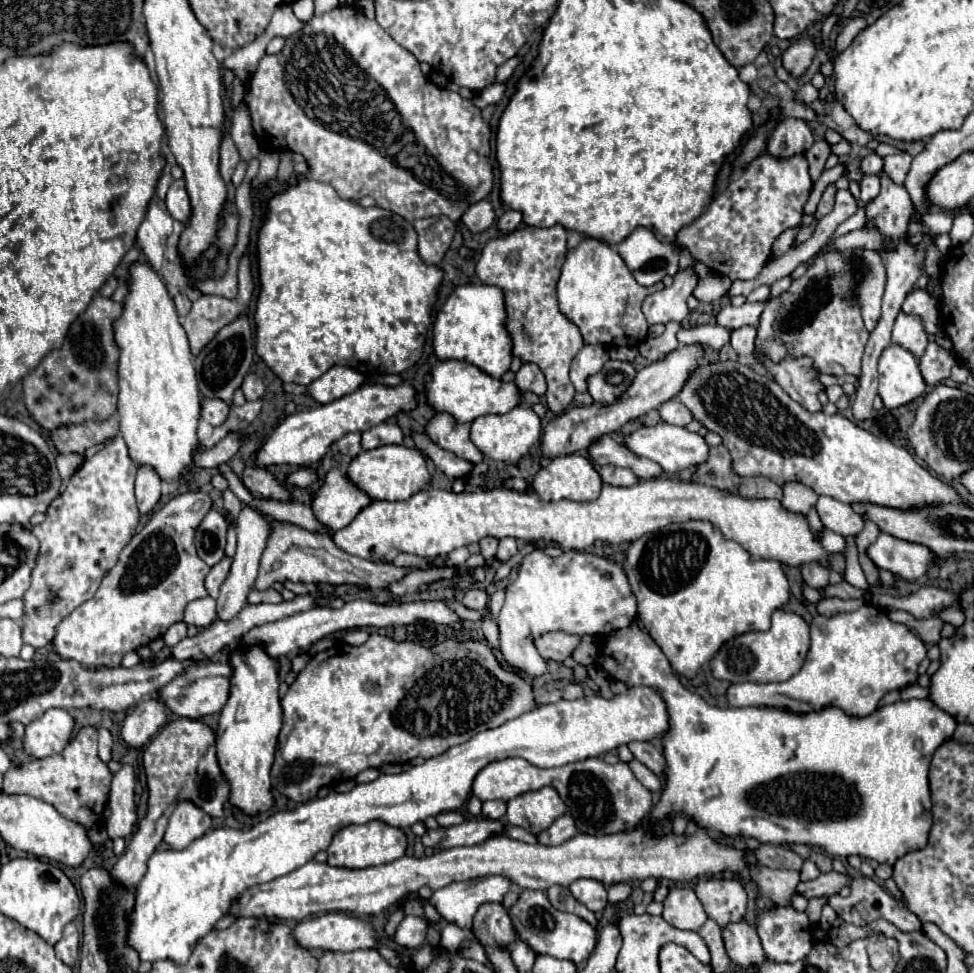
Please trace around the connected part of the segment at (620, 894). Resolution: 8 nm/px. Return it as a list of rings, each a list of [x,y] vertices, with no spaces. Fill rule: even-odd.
[[[618,883],[608,889],[607,898],[612,904],[616,904],[628,899],[632,892],[632,887],[626,883]]]

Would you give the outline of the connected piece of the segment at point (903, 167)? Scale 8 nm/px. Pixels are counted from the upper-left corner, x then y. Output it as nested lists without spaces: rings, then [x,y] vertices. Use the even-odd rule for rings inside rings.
[[[906,152],[884,156],[882,172],[886,172],[886,176],[890,176],[890,180],[894,184],[902,184],[904,178],[906,178],[906,172],[910,168],[910,162],[912,162],[912,156],[906,154]]]

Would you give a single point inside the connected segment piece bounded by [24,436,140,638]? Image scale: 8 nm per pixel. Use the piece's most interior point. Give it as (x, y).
(86, 527)

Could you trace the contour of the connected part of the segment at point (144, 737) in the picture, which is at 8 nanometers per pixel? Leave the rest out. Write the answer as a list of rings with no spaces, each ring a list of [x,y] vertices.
[[[154,696],[144,698],[136,704],[136,708],[126,716],[120,736],[122,740],[132,746],[140,748],[144,746],[162,726],[166,724],[166,708],[164,704]]]

